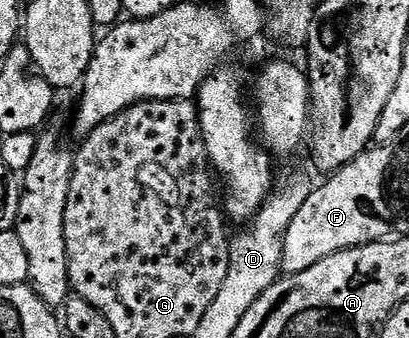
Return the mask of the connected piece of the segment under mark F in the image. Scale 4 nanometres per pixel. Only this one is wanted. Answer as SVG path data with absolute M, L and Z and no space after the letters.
M393 142L365 150L341 170L332 171L318 190L310 189L307 201L303 203L303 208L299 208L299 212L295 212L295 220L291 220L291 228L287 228L287 236L283 240L281 268L286 275L307 272L307 268L319 264L319 260L327 256L335 256L335 252L361 246L361 174L393 174Z

